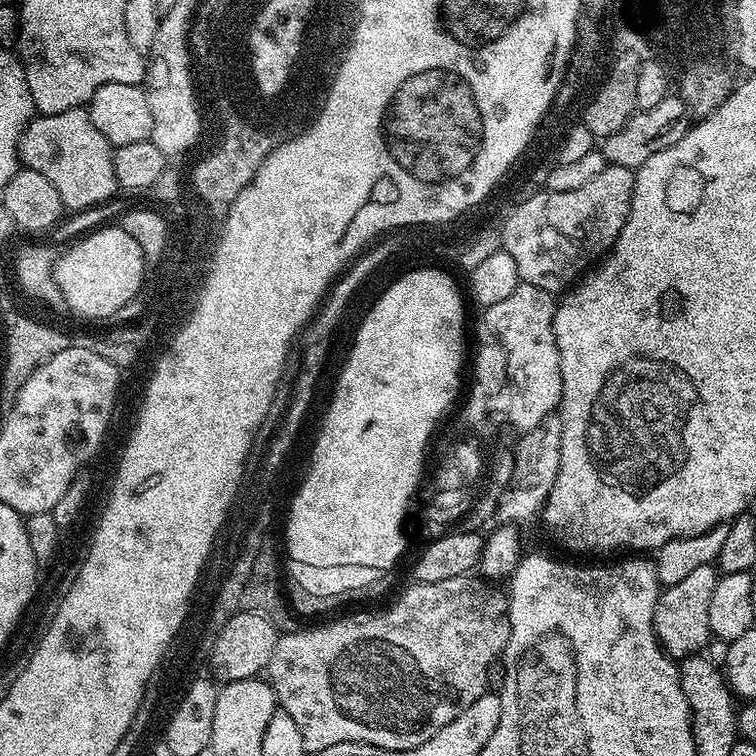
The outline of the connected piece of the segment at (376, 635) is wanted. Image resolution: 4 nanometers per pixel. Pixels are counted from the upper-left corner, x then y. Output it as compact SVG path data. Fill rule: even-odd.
M476 574L446 578L443 582L409 584L409 588L389 608L384 608L381 612L356 612L353 616L344 616L341 620L332 620L329 624L318 625L317 628L300 626L277 635L274 654L270 654L270 662L266 669L266 679L274 690L277 705L286 714L290 714L290 718L294 718L294 726L298 726L298 731L302 733L302 746L306 746L309 754L319 754L322 750L326 750L326 746L346 742L369 744L375 748L385 748L394 754L417 748L422 746L422 742L434 738L434 734L438 734L442 726L454 722L454 718L458 718L458 714L462 714L466 706L474 706L474 702L478 702L478 698L482 698L485 692L489 691L488 671L491 670L495 660L497 663L498 658L503 657L504 647L510 638L507 595L492 585L495 583Z

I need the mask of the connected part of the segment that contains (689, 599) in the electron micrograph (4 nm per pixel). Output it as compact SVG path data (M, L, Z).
M707 564L698 566L698 570L693 570L688 577L682 578L682 582L669 584L661 591L654 606L654 630L658 642L673 660L679 662L685 656L697 655L701 650L707 649L709 640L713 639L708 607L717 579L717 569L712 564Z

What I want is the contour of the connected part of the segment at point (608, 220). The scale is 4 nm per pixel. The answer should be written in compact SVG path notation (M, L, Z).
M608 164L605 165L601 174L590 179L578 190L562 190L561 192L541 190L533 196L526 197L505 218L504 228L502 227L500 232L502 250L510 254L510 258L514 258L521 281L530 286L538 286L538 290L546 290L553 294L560 294L571 289L585 275L585 272L616 243L617 236L621 233L622 226L628 221L629 211L632 209L634 180L633 169Z

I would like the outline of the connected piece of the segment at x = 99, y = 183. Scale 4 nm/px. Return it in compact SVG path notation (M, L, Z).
M87 107L62 114L33 115L20 135L20 164L38 170L62 194L65 209L92 208L118 192L114 174L114 146L88 120Z

